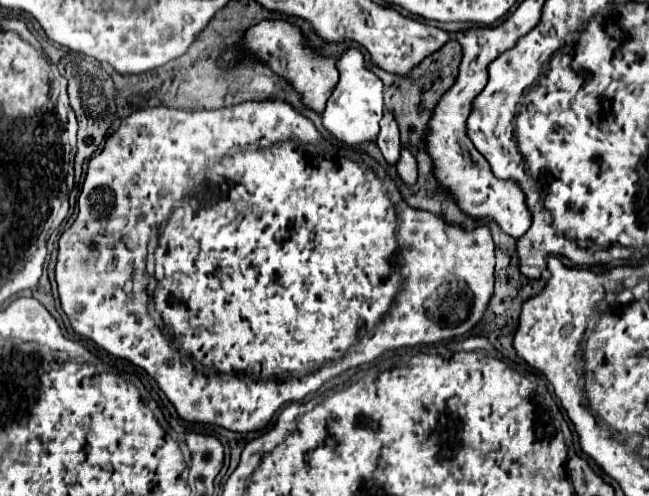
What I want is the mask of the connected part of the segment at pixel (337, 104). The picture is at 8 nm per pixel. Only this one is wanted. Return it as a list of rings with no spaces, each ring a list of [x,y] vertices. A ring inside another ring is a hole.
[[[348,49],[342,55],[342,59],[338,61],[338,71],[340,71],[340,81],[326,103],[326,109],[322,113],[322,125],[334,139],[342,141],[348,147],[358,147],[362,143],[376,141],[378,123],[384,113],[382,81],[366,69],[364,57],[358,49]]]

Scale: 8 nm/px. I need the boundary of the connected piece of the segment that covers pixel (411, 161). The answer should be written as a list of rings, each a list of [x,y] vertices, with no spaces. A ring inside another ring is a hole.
[[[402,149],[402,157],[396,163],[396,171],[398,171],[398,177],[404,181],[404,185],[412,187],[416,183],[416,159],[408,149]]]

